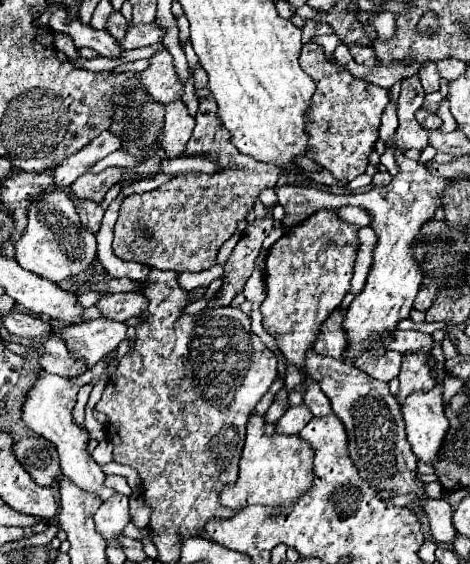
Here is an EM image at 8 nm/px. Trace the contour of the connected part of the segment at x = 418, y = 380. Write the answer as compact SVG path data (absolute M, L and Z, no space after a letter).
M417 350L413 354L405 354L399 372L399 396L397 400L403 402L413 390L431 390L435 386L435 378L431 376L429 366L431 354L425 350Z

